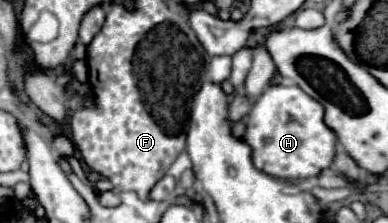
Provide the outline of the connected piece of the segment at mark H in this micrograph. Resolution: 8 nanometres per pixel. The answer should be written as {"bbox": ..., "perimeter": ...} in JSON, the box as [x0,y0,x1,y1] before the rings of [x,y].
{"bbox":[244,84,334,178],"perimeter":[[[272,84],[252,104],[246,120],[244,142],[252,148],[254,166],[276,178],[312,178],[328,168],[334,158],[334,132],[324,124],[324,106],[298,86]]]}

